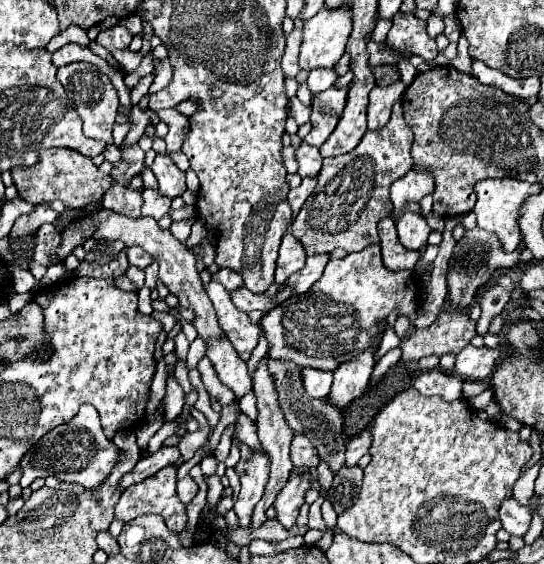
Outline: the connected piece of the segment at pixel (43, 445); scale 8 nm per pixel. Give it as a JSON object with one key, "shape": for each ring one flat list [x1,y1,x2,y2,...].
{"shape":[[86,403,80,407,78,415,70,423,46,433,22,457,22,461,20,461,20,471,22,471,20,485,30,487,30,483,34,479,38,479,38,477,46,479,48,475,54,475,58,481,76,483,76,485,82,485,86,489,92,489,92,487,98,487,100,483,104,483,104,479,110,475,112,467,116,465,116,457,118,457,118,449,102,433,98,411,90,403]]}

